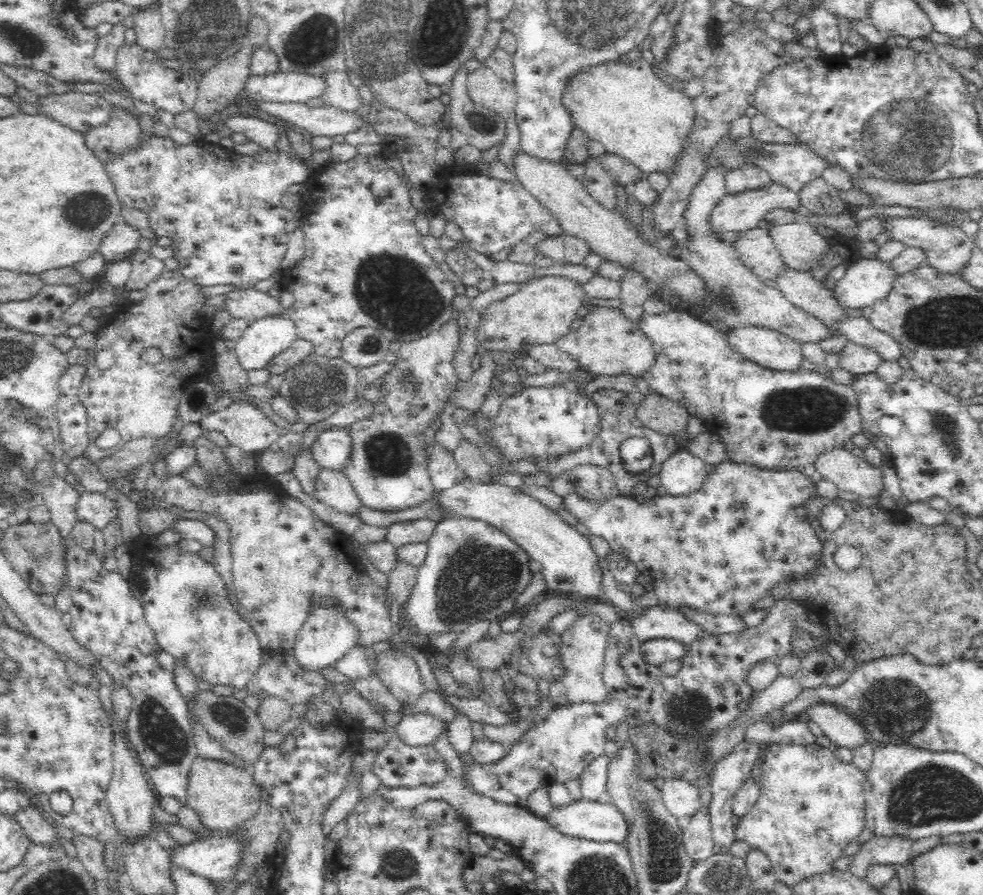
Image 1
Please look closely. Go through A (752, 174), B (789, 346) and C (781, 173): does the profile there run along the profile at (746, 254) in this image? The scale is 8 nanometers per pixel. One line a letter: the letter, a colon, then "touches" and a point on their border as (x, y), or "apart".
A: apart
B: apart
C: apart

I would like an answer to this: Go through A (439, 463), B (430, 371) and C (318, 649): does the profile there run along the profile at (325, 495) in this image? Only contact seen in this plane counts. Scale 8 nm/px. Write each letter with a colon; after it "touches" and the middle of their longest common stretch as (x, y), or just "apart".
A: apart
B: touches (353, 487)
C: apart

